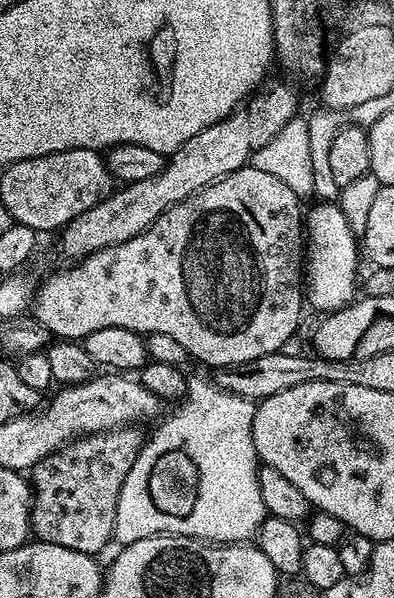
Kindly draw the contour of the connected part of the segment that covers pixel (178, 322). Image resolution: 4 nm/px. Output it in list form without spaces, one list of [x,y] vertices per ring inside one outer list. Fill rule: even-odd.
[[[253,165],[237,169],[161,213],[161,217],[157,217],[157,221],[153,221],[153,225],[149,225],[149,229],[145,229],[137,237],[94,251],[68,266],[71,267],[68,271],[53,272],[43,284],[40,282],[35,288],[33,317],[38,323],[45,325],[52,336],[59,339],[82,341],[97,329],[129,329],[144,337],[165,333],[183,345],[192,360],[200,359],[201,362],[208,363],[211,369],[232,367],[238,363],[253,361],[253,357],[265,357],[265,353],[279,351],[281,345],[300,330],[299,314],[305,308],[305,211],[304,208],[299,208],[299,203],[300,196],[295,195],[293,189],[285,185],[285,181],[277,181],[277,177],[265,173],[265,169],[257,169]]]

